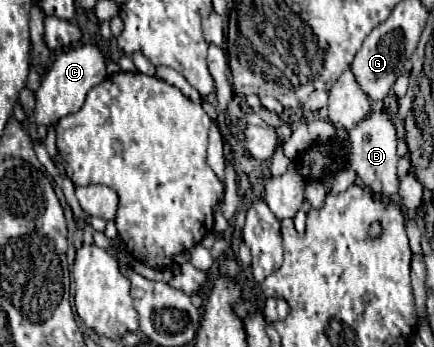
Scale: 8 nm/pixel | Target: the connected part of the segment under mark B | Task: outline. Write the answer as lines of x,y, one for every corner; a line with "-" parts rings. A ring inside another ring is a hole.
383,106
381,110
371,112
367,118
363,118
351,132
349,132
349,142
351,142
351,150
349,150
349,158
351,164
357,172
357,176
361,178
361,182
371,188
373,194
377,196
395,196
397,194
397,130
395,130
395,122
393,116
389,112
387,106

